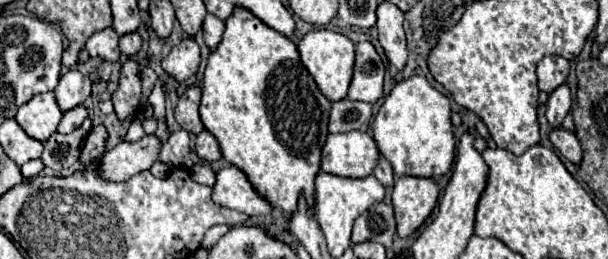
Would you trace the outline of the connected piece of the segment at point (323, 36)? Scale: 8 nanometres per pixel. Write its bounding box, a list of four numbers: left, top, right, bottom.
[298,29,354,101]

